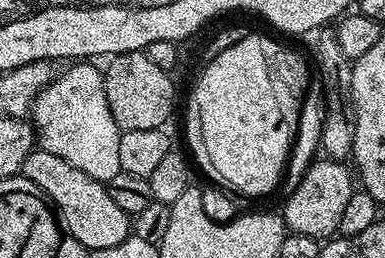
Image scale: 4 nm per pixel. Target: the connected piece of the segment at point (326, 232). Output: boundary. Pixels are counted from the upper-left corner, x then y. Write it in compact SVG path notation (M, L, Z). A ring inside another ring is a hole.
M327 156L313 161L298 186L284 198L286 200L282 217L285 227L291 233L310 236L317 240L328 240L339 231L342 212L354 192L353 171L351 169L348 171L344 165L343 161Z

